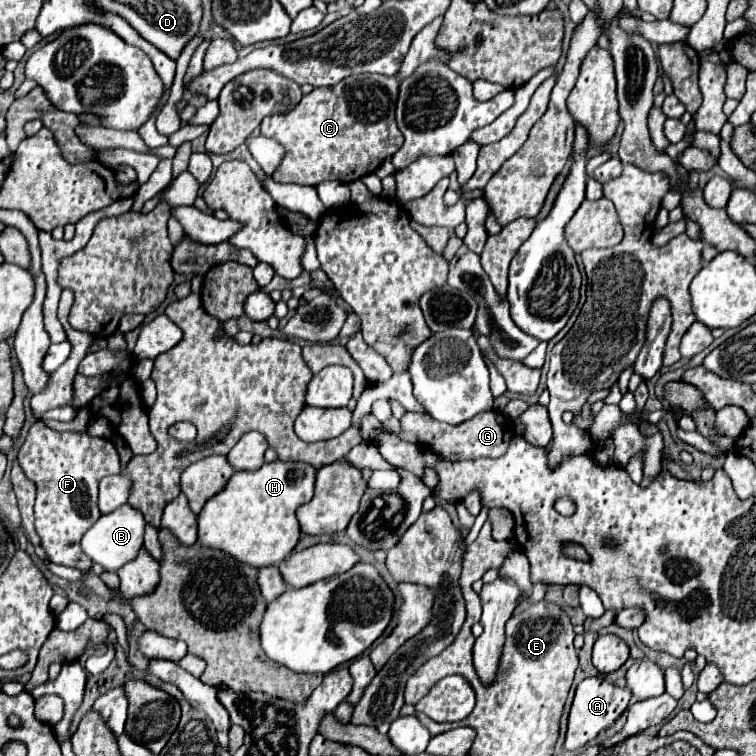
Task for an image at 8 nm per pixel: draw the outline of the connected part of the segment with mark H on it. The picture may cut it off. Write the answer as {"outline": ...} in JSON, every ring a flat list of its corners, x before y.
{"outline":[[273,461,257,471,237,471,223,493,211,497,199,513,199,541,253,567,279,565,301,539,295,511,311,501,315,475,315,467,303,461]]}

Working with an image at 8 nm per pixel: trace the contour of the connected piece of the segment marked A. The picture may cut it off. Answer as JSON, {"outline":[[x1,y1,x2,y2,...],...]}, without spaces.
{"outline":[[589,677,583,679,577,687,575,701,569,713,569,727,567,727,567,739,565,739,565,749,567,751,577,751,583,749,591,739,595,739,603,729,615,723,615,719,627,709,631,699,631,691,627,687,617,687,613,683,607,683,601,677]]}

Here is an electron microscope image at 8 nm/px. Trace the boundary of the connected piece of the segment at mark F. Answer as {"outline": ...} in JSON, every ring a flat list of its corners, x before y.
{"outline":[[37,421,27,433,17,461,25,477,37,487,35,529,41,537,41,547,53,563,87,571,93,561,81,551,79,543,83,533,101,517,97,507,97,485,101,477,117,475,121,471,113,443,109,439,91,437,85,431,59,433]]}

